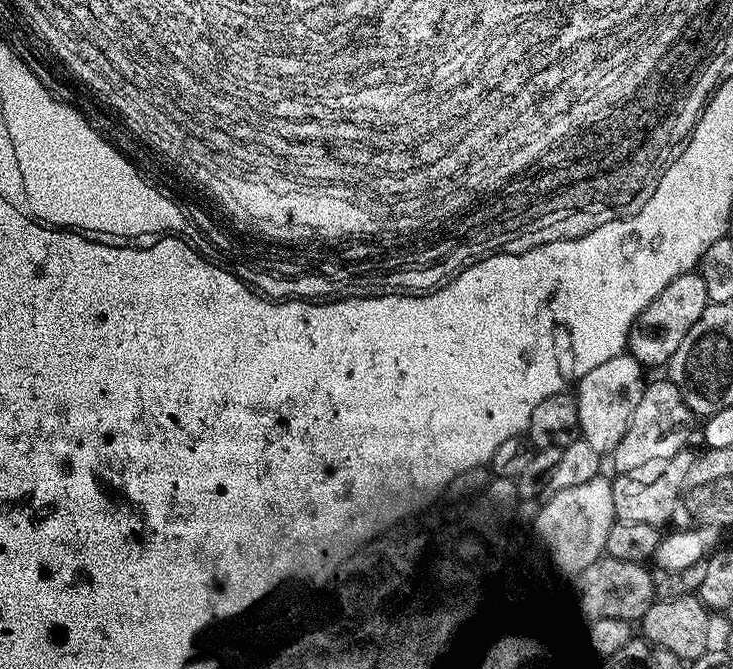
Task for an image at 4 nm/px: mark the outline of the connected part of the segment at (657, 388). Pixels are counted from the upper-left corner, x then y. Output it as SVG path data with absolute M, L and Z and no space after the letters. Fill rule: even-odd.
M667 378L649 379L642 390L642 399L638 401L638 406L634 406L630 426L626 426L626 434L622 434L622 442L618 442L610 454L615 471L638 470L638 466L654 458L670 458L670 454L685 451L692 436L692 420L694 413L682 398L682 390L678 390L676 383Z

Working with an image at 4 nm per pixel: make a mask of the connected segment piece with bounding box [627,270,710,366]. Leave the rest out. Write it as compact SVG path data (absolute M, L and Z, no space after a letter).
M693 270L674 278L642 314L634 322L634 326L628 335L627 351L639 364L651 366L651 364L667 365L672 359L674 350L682 343L682 338L690 334L690 326L702 318L704 311L708 309L710 301L706 294L706 282L700 277L699 271Z

